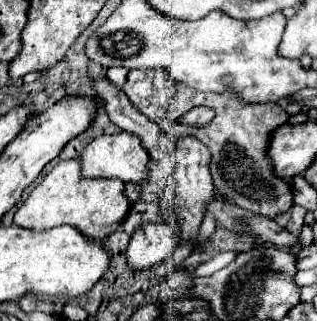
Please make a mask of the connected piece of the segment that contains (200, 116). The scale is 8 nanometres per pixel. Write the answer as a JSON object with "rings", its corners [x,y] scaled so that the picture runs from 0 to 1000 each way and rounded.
{"rings":[[[615,333],[599,343],[590,355],[568,368],[574,386],[593,386],[599,399],[637,399],[637,393],[656,393],[675,368],[675,343],[647,333]]]}

